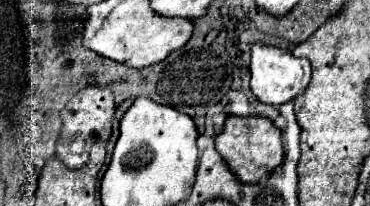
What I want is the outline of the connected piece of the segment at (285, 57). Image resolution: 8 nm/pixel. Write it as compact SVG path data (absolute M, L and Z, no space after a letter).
M256 42L252 44L250 48L250 54L252 54L252 64L250 64L250 88L252 88L252 94L264 102L264 104L272 104L272 106L278 106L278 104L284 104L292 98L296 98L298 94L302 94L310 82L310 60L308 58L296 58L290 50L286 48L280 48L280 46L272 46L272 44L262 44L262 42Z

